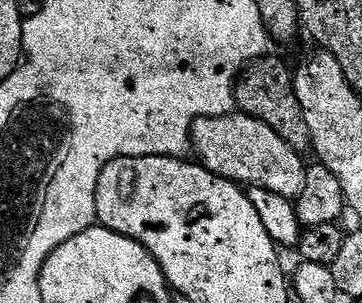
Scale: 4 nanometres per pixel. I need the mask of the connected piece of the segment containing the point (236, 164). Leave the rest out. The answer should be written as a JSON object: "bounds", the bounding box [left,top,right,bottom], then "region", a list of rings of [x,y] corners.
{"bounds":[190,113,307,200],"region":[[[231,113],[197,119],[190,126],[190,146],[193,154],[199,155],[201,166],[233,183],[262,187],[290,200],[297,199],[304,189],[307,164],[302,163],[303,156],[276,129],[268,129],[264,121],[251,115]]]}

